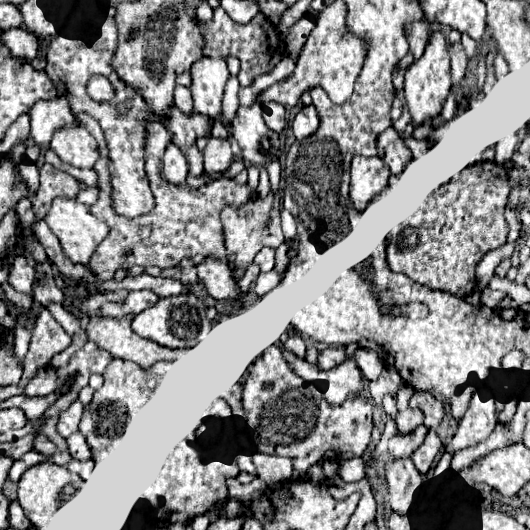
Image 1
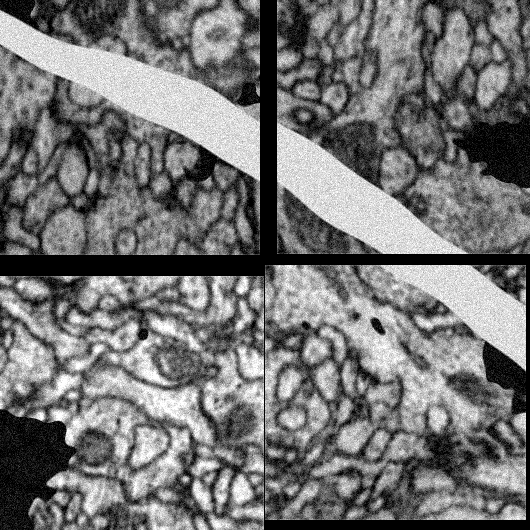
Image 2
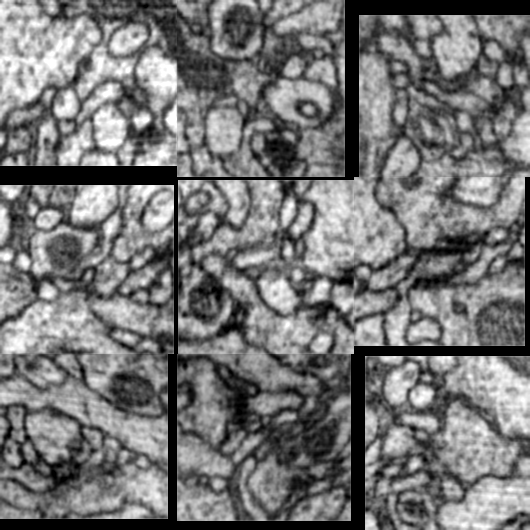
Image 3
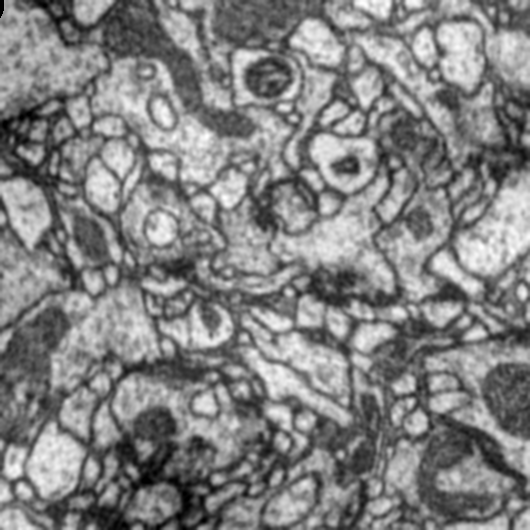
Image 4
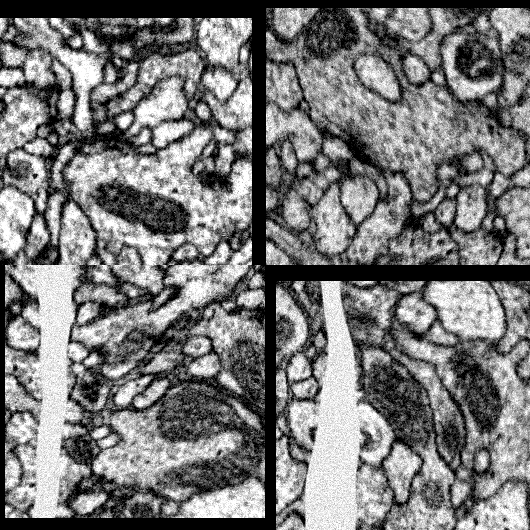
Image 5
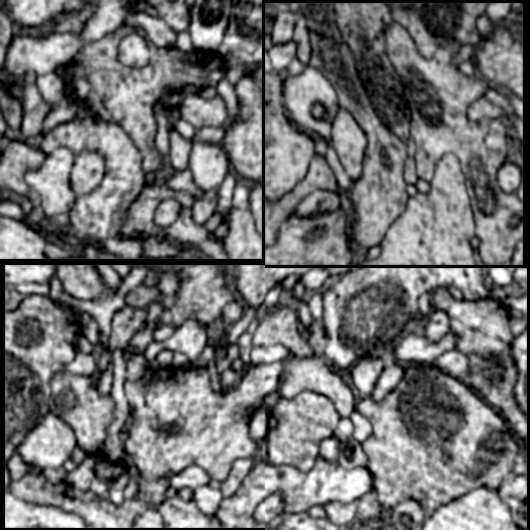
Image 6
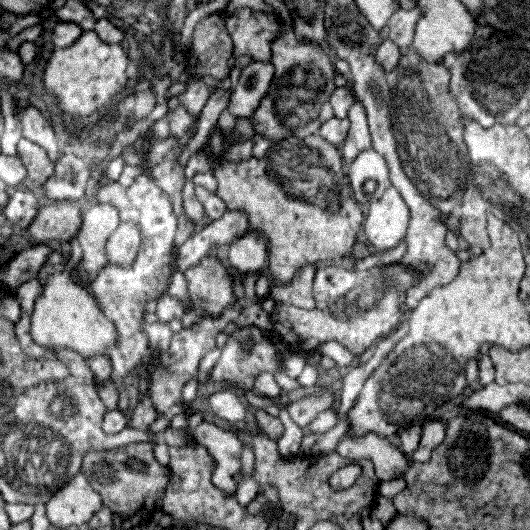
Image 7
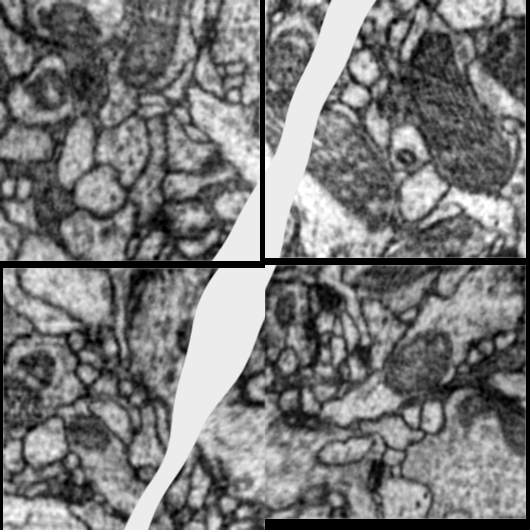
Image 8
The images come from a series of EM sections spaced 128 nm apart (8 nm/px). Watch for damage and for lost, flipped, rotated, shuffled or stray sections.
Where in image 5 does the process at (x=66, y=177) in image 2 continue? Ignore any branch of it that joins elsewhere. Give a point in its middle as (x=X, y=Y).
(x=359, y=198)

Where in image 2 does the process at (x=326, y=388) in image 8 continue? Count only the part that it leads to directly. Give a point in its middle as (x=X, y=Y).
(x=244, y=409)

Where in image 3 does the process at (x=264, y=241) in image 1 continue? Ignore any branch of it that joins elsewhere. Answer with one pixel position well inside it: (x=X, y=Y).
(x=262, y=226)

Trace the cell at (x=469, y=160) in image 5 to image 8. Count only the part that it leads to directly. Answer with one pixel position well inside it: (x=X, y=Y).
(x=331, y=176)

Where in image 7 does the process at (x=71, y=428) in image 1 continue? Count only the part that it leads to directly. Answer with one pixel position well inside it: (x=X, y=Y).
(x=114, y=423)

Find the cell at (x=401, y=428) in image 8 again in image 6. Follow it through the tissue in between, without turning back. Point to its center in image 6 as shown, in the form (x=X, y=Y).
(x=302, y=375)

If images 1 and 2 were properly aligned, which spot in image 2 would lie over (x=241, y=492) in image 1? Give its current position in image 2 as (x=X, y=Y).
(x=177, y=490)

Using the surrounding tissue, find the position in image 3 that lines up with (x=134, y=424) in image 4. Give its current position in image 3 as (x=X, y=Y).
(x=124, y=395)

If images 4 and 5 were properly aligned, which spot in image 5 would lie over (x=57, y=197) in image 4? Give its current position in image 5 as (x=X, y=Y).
(x=287, y=253)

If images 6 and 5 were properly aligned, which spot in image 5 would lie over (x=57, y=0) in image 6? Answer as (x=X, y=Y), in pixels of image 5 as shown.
(x=309, y=20)

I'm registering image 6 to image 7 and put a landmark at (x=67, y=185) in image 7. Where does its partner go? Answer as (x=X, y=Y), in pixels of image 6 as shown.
(x=23, y=123)

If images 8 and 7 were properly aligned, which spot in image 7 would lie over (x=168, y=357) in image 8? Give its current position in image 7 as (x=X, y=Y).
(x=194, y=403)

